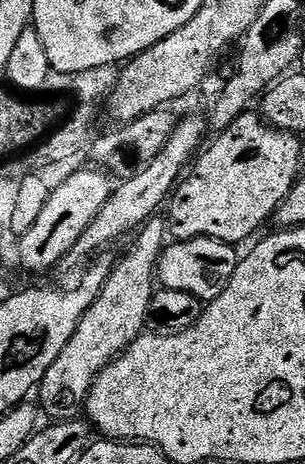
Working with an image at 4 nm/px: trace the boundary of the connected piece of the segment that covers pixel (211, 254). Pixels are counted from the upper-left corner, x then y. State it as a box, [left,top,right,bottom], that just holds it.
[157,237,239,303]

